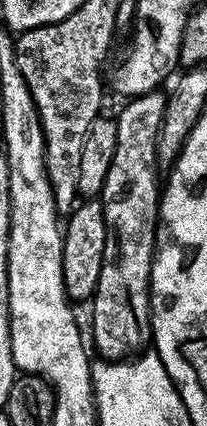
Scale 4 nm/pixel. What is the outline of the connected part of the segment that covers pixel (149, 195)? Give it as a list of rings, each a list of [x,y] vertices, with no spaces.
[[[155,91],[145,93],[139,97],[131,97],[125,102],[126,105],[116,114],[116,155],[112,155],[112,167],[108,167],[108,179],[104,179],[104,187],[100,194],[100,200],[104,207],[104,223],[106,224],[106,238],[104,239],[104,263],[100,267],[100,279],[94,289],[92,304],[94,304],[94,345],[98,348],[97,356],[108,361],[120,361],[129,359],[145,350],[152,341],[150,328],[150,268],[154,262],[154,251],[158,234],[160,232],[160,218],[158,206],[160,204],[160,181],[157,181],[160,166],[158,164],[158,132],[160,123],[164,119],[164,107],[166,106],[166,93]]]

